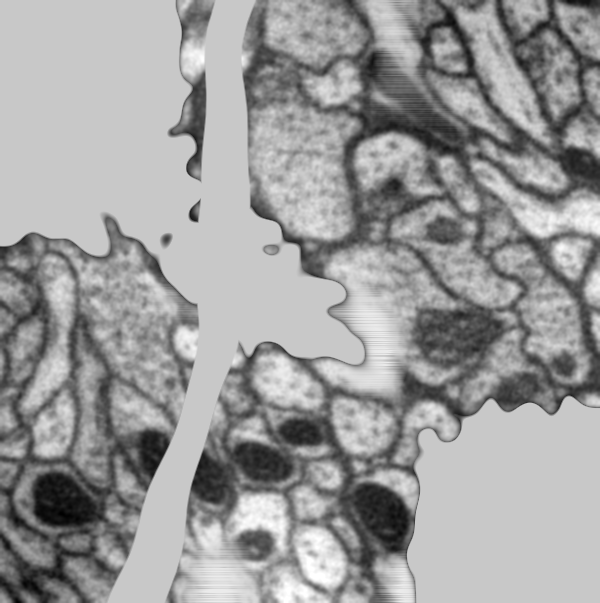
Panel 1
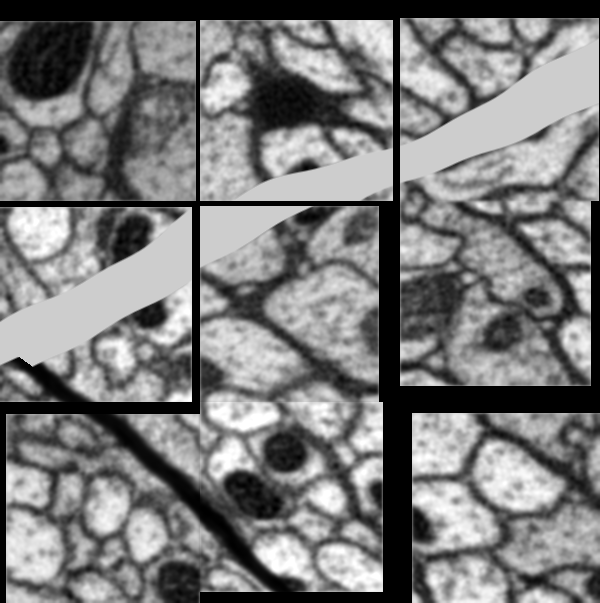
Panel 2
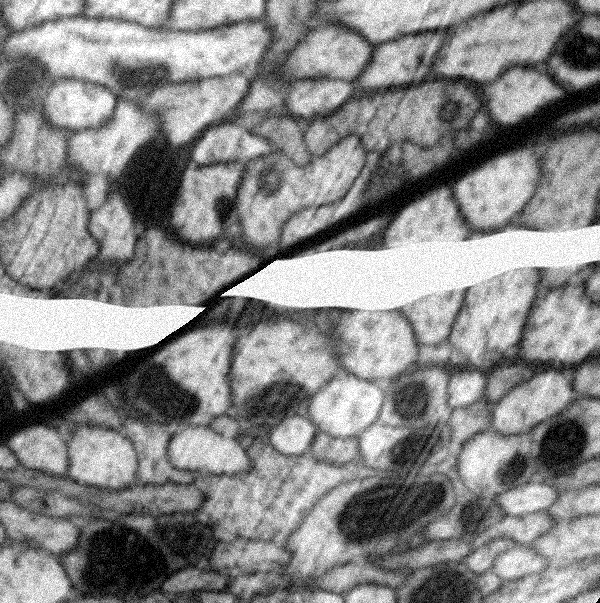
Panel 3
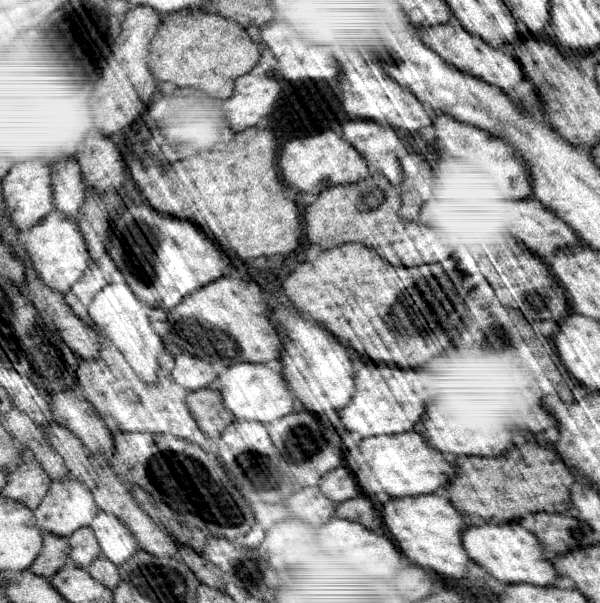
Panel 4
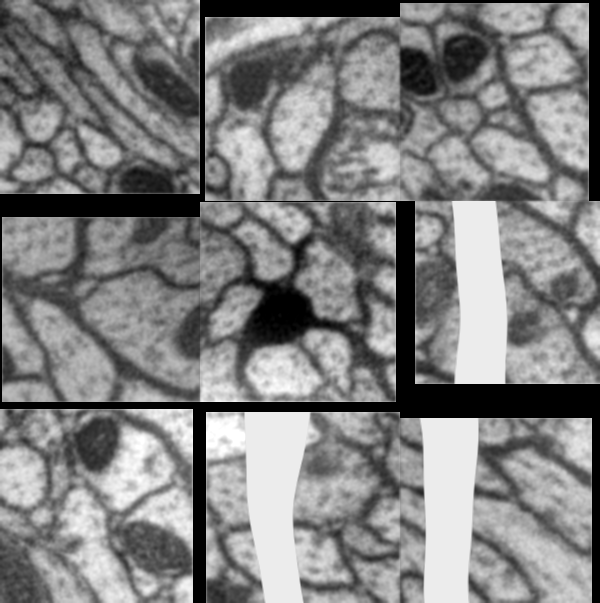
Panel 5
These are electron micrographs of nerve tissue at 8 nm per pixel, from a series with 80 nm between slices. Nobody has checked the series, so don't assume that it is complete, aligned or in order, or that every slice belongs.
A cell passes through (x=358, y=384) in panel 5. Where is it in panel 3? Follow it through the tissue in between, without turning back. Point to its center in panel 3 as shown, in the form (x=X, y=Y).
(x=285, y=132)

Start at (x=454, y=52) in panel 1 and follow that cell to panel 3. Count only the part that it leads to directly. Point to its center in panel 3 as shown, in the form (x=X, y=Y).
(x=76, y=103)

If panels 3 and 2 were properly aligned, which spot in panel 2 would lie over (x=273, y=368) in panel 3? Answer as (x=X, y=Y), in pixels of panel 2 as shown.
(x=209, y=349)

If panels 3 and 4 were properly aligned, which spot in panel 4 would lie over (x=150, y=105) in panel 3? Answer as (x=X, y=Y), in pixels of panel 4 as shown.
(x=360, y=67)

